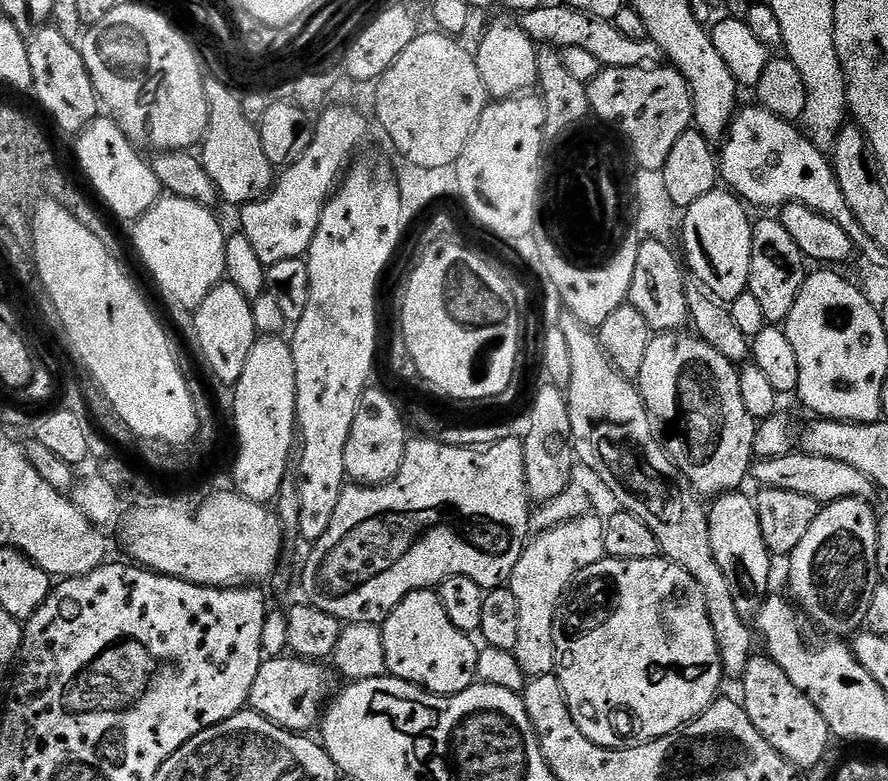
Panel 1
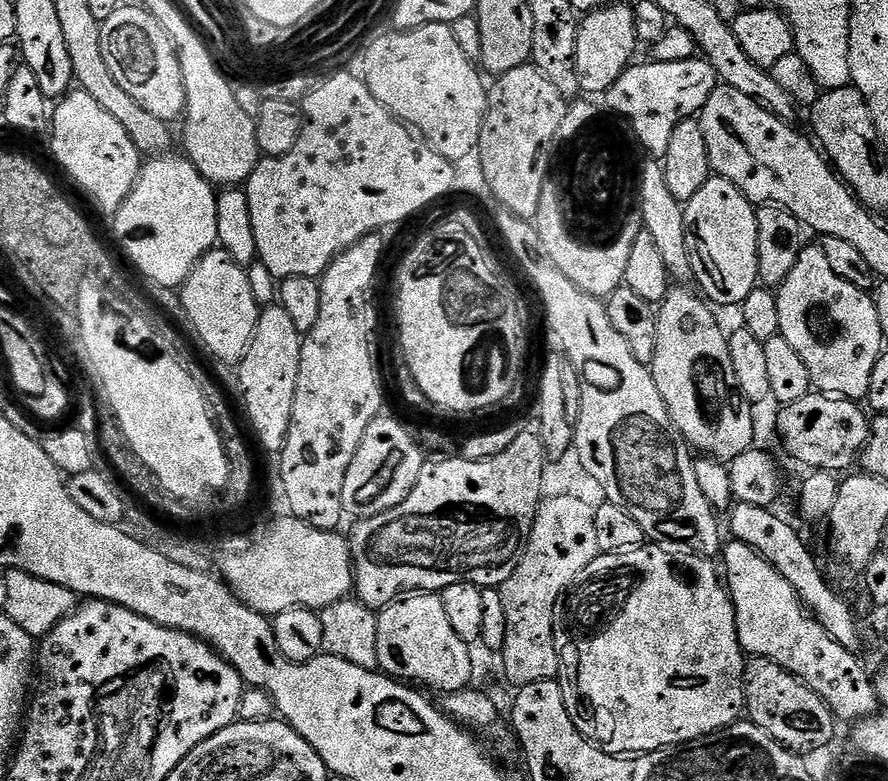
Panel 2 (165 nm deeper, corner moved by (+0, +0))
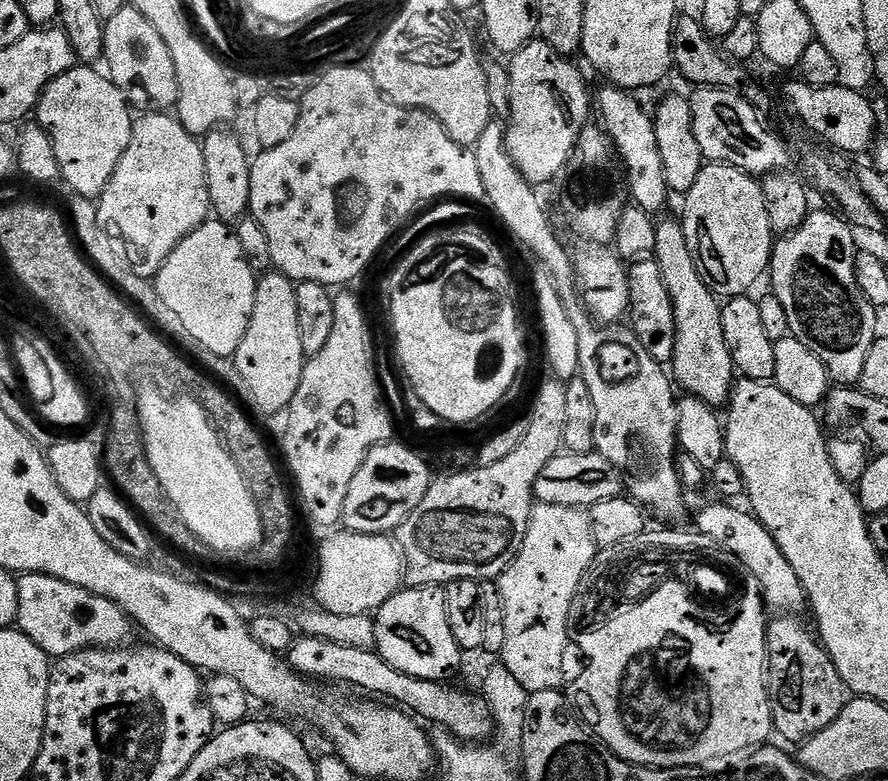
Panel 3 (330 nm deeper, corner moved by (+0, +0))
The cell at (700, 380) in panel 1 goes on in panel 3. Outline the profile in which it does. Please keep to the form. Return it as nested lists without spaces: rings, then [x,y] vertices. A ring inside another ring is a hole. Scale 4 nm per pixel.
[[[661,219],[657,223],[654,246],[654,259],[662,270],[662,278],[670,290],[674,306],[676,342],[670,365],[671,375],[679,387],[681,384],[685,388],[683,391],[687,395],[696,396],[713,406],[727,405],[734,387],[734,369],[730,350],[726,346],[726,334],[722,330],[721,301],[702,278],[694,262],[694,254],[690,254],[684,226],[679,219]]]

